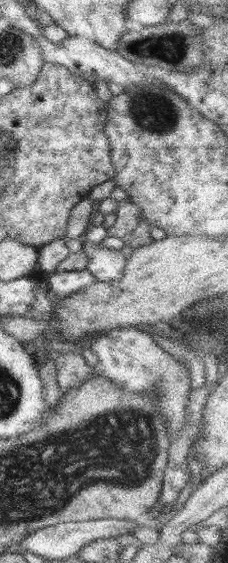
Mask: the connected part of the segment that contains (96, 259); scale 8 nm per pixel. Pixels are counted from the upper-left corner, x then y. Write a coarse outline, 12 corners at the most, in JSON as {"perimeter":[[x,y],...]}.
{"perimeter":[[82,241],[86,269],[97,281],[113,284],[126,263],[121,251]]}

